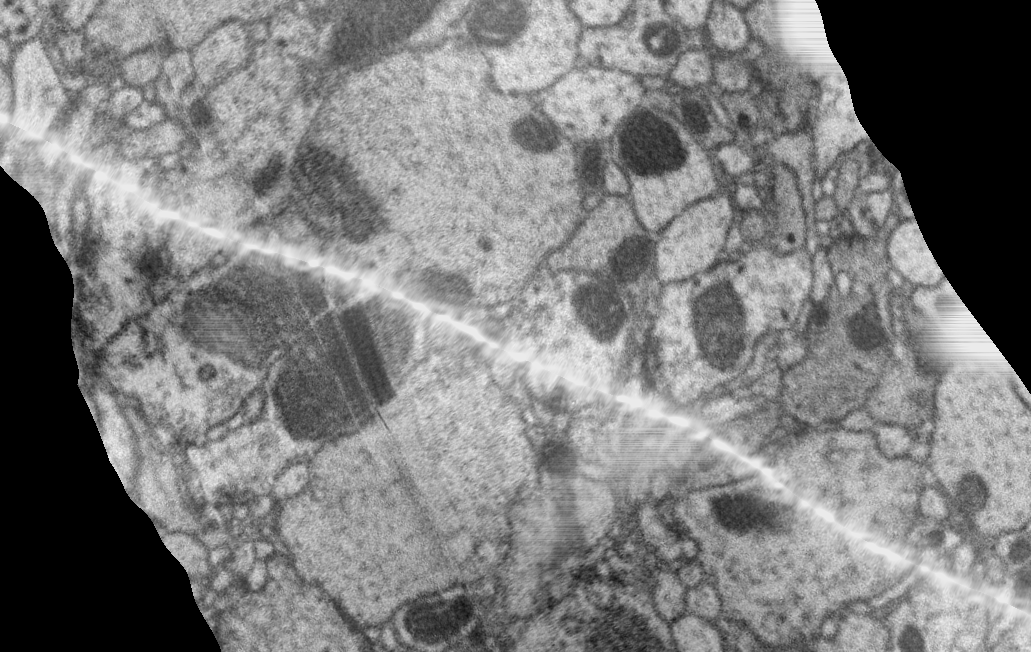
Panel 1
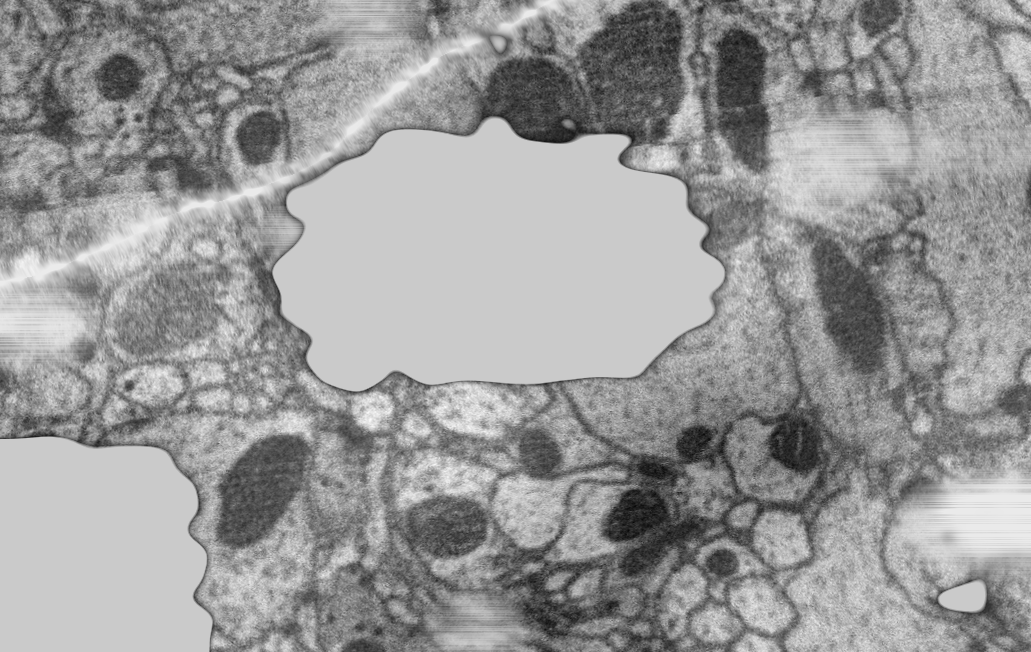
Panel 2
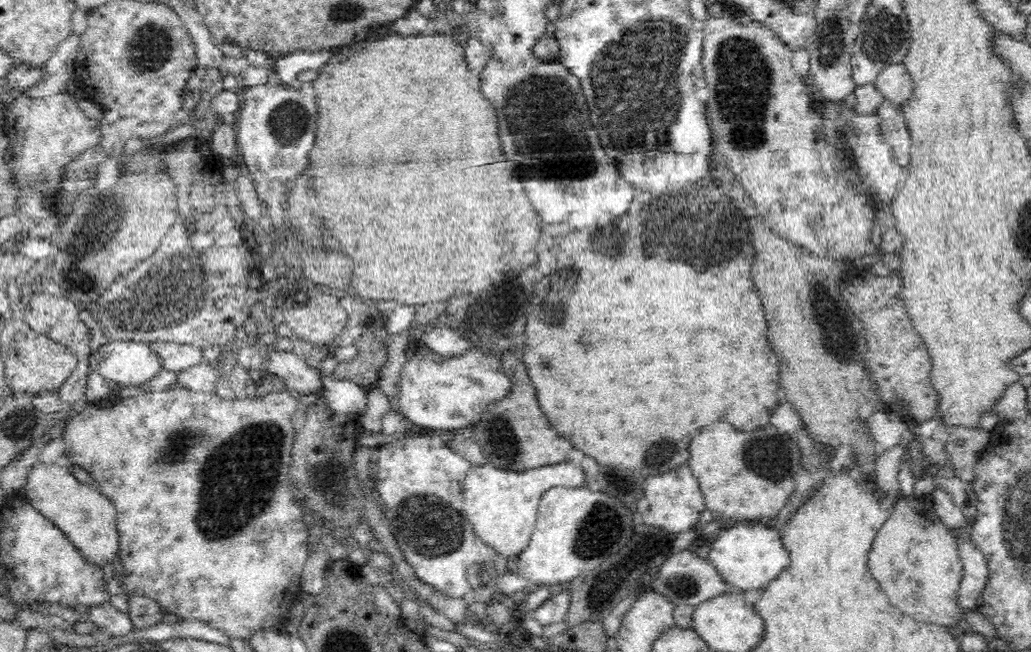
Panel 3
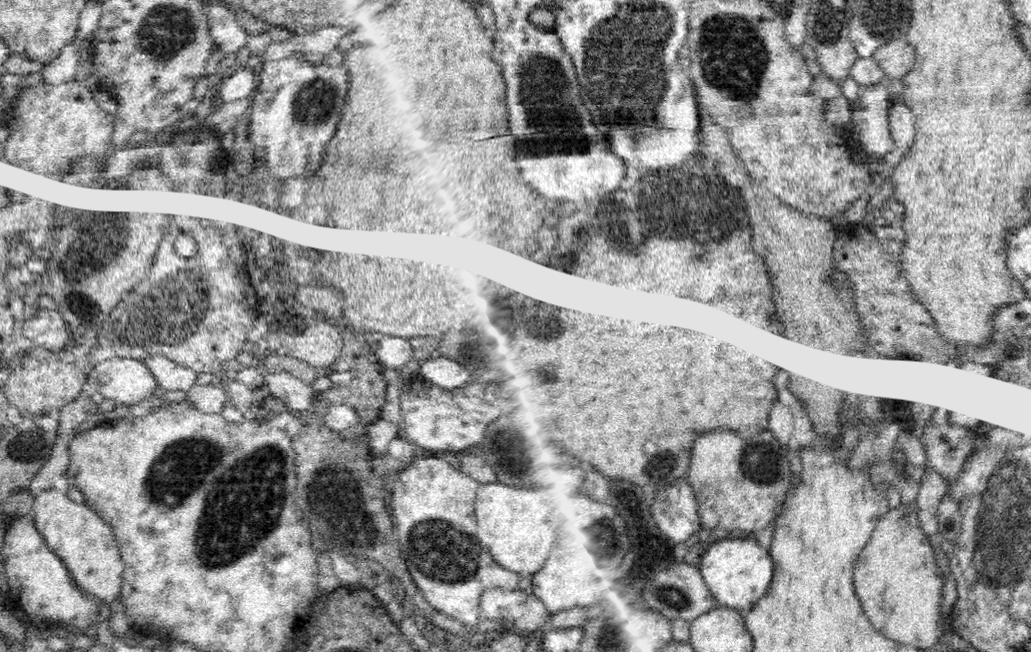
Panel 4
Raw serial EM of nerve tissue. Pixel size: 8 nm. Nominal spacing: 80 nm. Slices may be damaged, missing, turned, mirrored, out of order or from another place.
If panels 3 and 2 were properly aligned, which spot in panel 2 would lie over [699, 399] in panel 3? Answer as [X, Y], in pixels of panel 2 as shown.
[724, 398]

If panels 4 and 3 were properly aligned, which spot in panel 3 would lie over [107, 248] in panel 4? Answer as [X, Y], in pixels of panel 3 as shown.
[109, 232]

